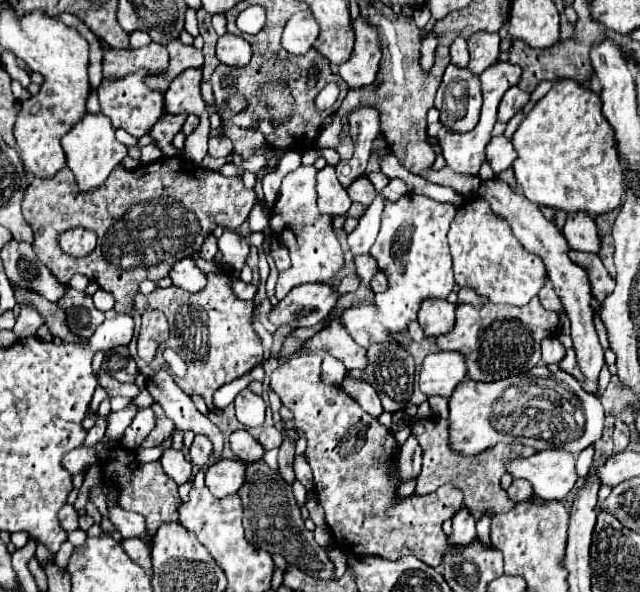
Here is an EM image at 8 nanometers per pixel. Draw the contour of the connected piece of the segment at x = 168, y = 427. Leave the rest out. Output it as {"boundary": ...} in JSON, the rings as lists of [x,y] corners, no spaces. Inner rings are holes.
{"boundary":[[[154,403],[151,408],[156,415],[156,427],[141,444],[141,447],[144,448],[160,445],[175,430],[173,421],[166,417],[162,407],[158,403]]]}

